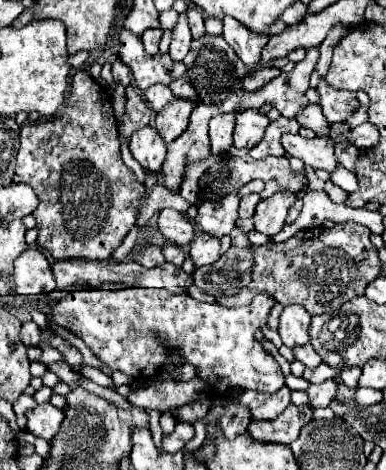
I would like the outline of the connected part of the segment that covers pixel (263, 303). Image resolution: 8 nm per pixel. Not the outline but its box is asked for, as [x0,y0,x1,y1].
[50,288,284,394]

